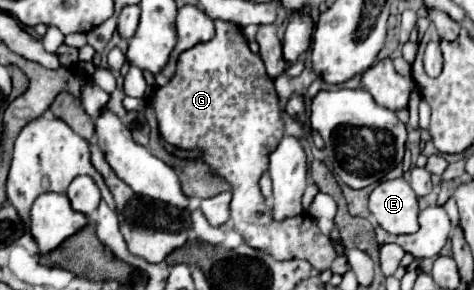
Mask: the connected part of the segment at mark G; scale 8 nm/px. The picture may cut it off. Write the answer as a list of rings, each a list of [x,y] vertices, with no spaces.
[[[214,21],[216,35],[208,43],[198,43],[192,49],[186,49],[176,63],[174,77],[164,85],[156,89],[152,107],[156,111],[160,135],[166,143],[178,147],[178,149],[196,149],[202,153],[202,161],[208,165],[208,169],[222,177],[232,191],[232,203],[230,203],[230,219],[234,229],[246,239],[246,243],[254,249],[262,249],[264,253],[276,257],[276,259],[306,259],[310,261],[318,271],[330,269],[332,261],[336,259],[336,251],[330,243],[330,237],[322,235],[320,229],[310,221],[306,215],[288,217],[284,221],[274,221],[274,215],[270,213],[270,207],[264,201],[264,195],[260,193],[260,177],[268,169],[268,157],[278,147],[282,135],[284,135],[284,119],[280,111],[280,99],[274,89],[274,79],[266,77],[266,67],[262,65],[260,55],[254,55],[248,47],[248,41],[242,33],[242,29],[232,21]]]

